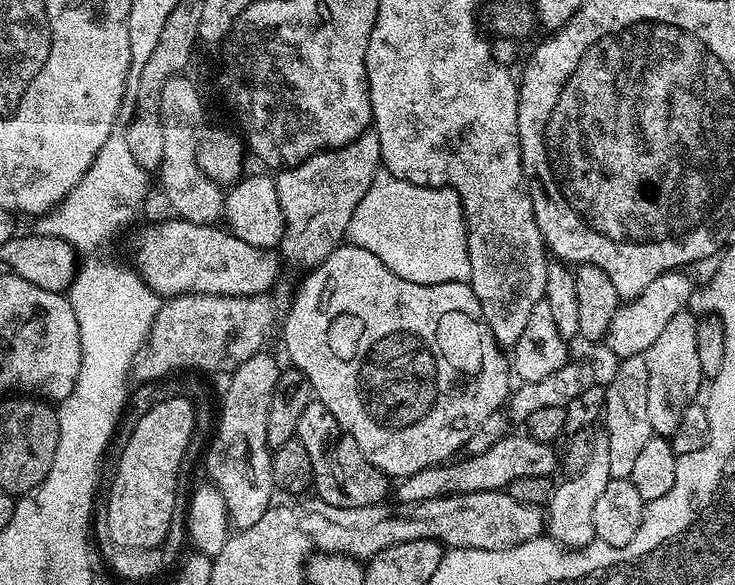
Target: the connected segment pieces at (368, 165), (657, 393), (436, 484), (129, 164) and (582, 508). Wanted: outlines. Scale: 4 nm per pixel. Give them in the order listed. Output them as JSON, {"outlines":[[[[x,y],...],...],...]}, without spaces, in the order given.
{"outlines":[[[[369,130],[346,146],[330,148],[326,152],[319,152],[306,158],[301,164],[294,164],[277,171],[274,176],[276,193],[284,219],[284,233],[278,251],[283,263],[293,264],[296,268],[304,268],[303,270],[311,270],[321,264],[335,248],[340,247],[350,226],[350,218],[354,210],[358,210],[358,202],[366,198],[366,190],[370,190],[381,168],[378,134],[374,130]]],[[[685,310],[674,314],[670,323],[654,346],[643,355],[646,362],[646,375],[650,378],[647,408],[650,426],[657,437],[671,438],[678,422],[682,422],[682,414],[686,414],[686,406],[690,406],[697,399],[700,383],[704,380],[706,365],[698,358],[698,320],[691,316],[691,311]]],[[[527,434],[506,435],[498,442],[494,442],[494,446],[490,446],[490,450],[473,456],[465,455],[464,460],[460,459],[456,458],[451,462],[435,464],[403,477],[397,483],[400,484],[397,488],[395,485],[395,499],[401,504],[413,504],[463,492],[499,492],[507,489],[508,484],[514,482],[514,478],[552,476],[555,468],[558,468],[557,449],[546,442],[538,442],[533,436]]],[[[113,130],[102,150],[94,158],[90,170],[70,190],[70,194],[55,209],[39,221],[39,231],[45,236],[57,236],[76,249],[77,253],[92,252],[108,244],[136,215],[148,196],[150,173],[134,162],[134,154],[126,142],[123,130]]],[[[597,435],[594,442],[594,454],[590,454],[590,462],[586,462],[586,470],[569,475],[555,485],[552,496],[546,505],[546,532],[552,540],[565,550],[584,548],[596,539],[594,522],[594,505],[602,490],[613,480],[610,474],[610,450],[608,449],[608,437]]]]}

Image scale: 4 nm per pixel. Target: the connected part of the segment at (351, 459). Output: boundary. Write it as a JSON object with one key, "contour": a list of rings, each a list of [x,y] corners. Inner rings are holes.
{"contour":[[[314,398],[306,410],[302,410],[302,418],[298,418],[296,439],[302,442],[302,446],[306,446],[306,454],[310,454],[312,488],[319,499],[339,508],[383,504],[389,499],[390,477],[364,457],[354,438],[344,433],[334,414],[326,410],[321,400]]]}

